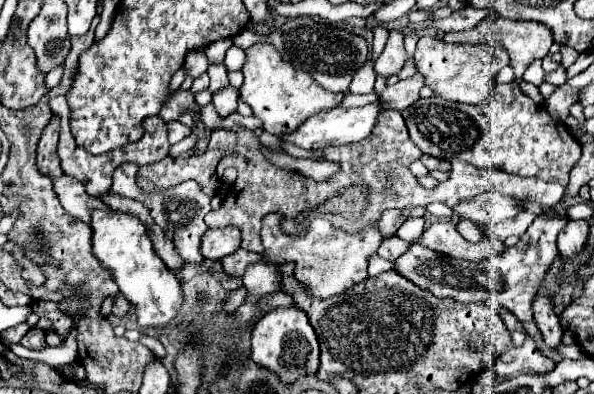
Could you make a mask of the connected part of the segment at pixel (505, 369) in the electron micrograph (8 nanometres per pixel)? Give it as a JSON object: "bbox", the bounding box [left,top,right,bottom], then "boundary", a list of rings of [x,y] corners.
{"bbox":[495,334,555,378],"boundary":[[[527,334],[523,346],[511,348],[495,360],[495,372],[503,378],[511,378],[517,374],[533,374],[533,372],[549,372],[555,362],[539,352],[533,338]]]}

